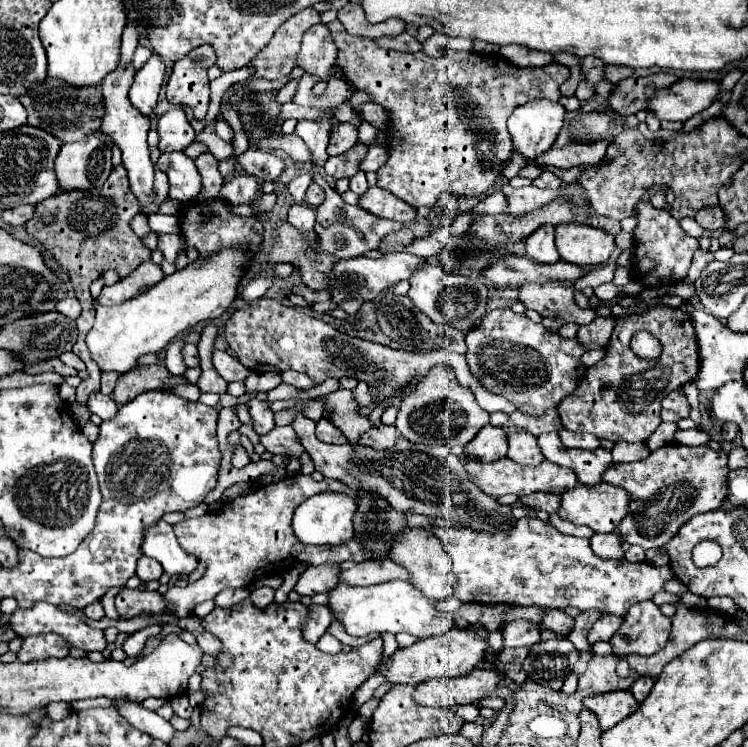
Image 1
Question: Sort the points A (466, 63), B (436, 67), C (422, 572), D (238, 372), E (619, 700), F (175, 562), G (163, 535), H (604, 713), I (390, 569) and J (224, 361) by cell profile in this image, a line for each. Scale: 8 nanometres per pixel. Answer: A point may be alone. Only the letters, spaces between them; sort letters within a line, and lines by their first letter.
A B
C
D J
E H
F G
I

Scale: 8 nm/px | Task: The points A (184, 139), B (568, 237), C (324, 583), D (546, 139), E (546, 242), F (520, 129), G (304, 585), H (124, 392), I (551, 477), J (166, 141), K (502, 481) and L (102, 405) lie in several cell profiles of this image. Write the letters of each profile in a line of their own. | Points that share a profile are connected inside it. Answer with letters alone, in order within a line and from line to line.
A J
B
C G
D F
E
H
I K
L

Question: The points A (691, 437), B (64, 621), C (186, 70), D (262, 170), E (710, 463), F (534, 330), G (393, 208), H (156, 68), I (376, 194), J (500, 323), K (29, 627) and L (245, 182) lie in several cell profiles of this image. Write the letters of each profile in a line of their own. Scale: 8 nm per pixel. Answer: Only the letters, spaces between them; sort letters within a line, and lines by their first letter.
A
B K
C
D
E
F J
G I
H
L

